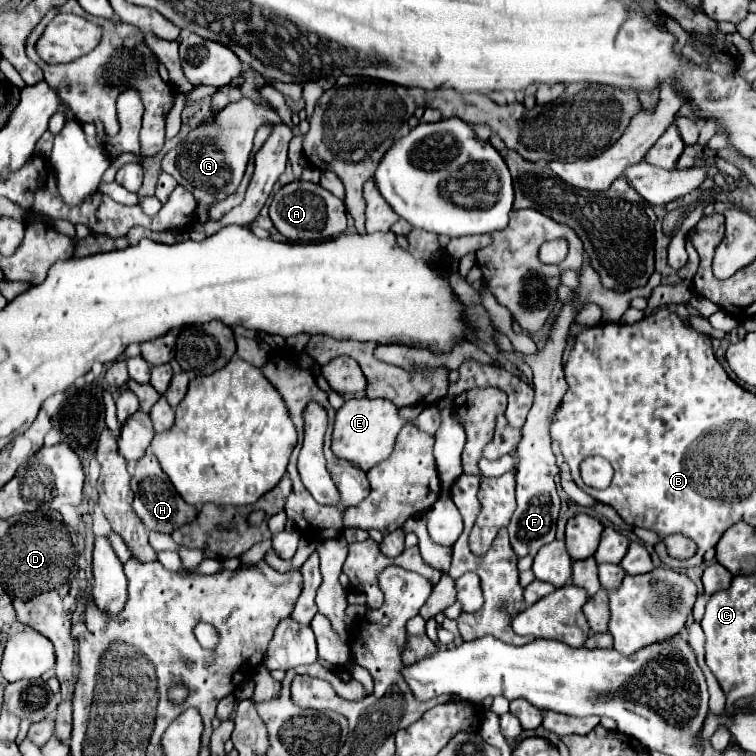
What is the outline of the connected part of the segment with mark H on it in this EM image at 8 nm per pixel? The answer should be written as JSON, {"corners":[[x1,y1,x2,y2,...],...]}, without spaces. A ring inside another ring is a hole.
{"corners":[[146,453,142,459,138,459,136,463,136,471,132,477,132,491,134,491,134,511,140,515,142,523,150,529,150,531,158,531,158,533,172,533,174,529,194,521,194,517,198,515,198,509,188,505,172,487,170,479,166,477,166,473,160,469,160,463,156,461,156,457,152,453]]}

